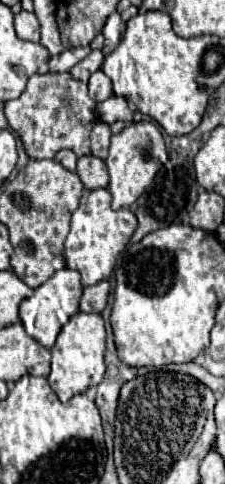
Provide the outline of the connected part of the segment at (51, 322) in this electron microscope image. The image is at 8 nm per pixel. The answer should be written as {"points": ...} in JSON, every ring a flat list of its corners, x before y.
{"points":[[62,268,62,270,54,272,54,276,50,280,40,284,34,290,34,294,20,304,20,320,22,320,28,336,32,336,44,348,52,348,58,334,60,334,60,330,62,330,62,326,68,322,68,318,72,314,78,312,80,296,82,296,80,272,70,270,70,268]]}

